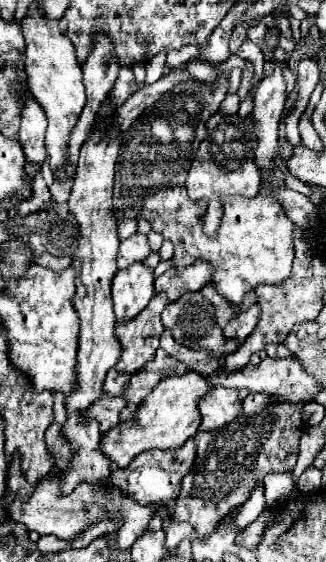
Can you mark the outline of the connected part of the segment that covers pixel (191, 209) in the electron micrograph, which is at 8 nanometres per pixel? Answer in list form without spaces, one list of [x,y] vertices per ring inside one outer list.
[[[183,186],[163,188],[143,200],[139,218],[147,220],[155,232],[173,242],[175,268],[185,268],[197,260],[209,262],[213,266],[211,284],[215,284],[217,292],[229,302],[241,304],[247,290],[259,284],[281,284],[289,276],[293,262],[293,222],[287,218],[281,204],[265,194],[257,194],[255,198],[223,196],[221,206],[223,220],[215,238],[209,238],[201,224],[207,202],[191,200]]]

